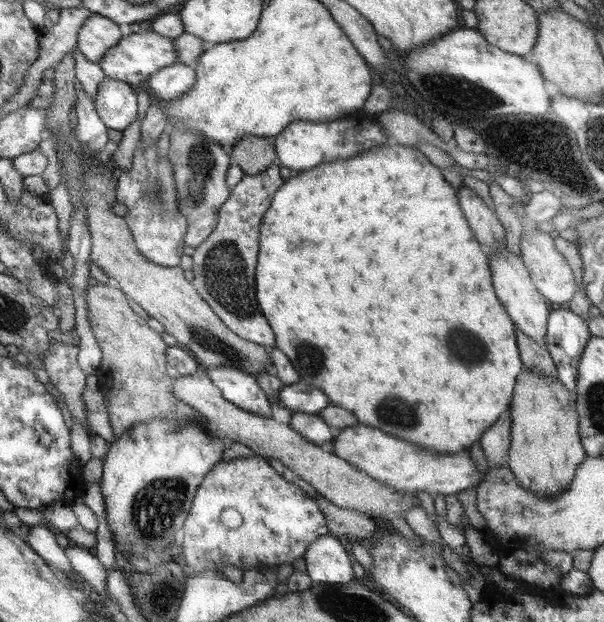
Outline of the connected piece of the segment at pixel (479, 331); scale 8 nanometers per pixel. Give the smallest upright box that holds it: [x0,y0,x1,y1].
[256,143,522,453]

